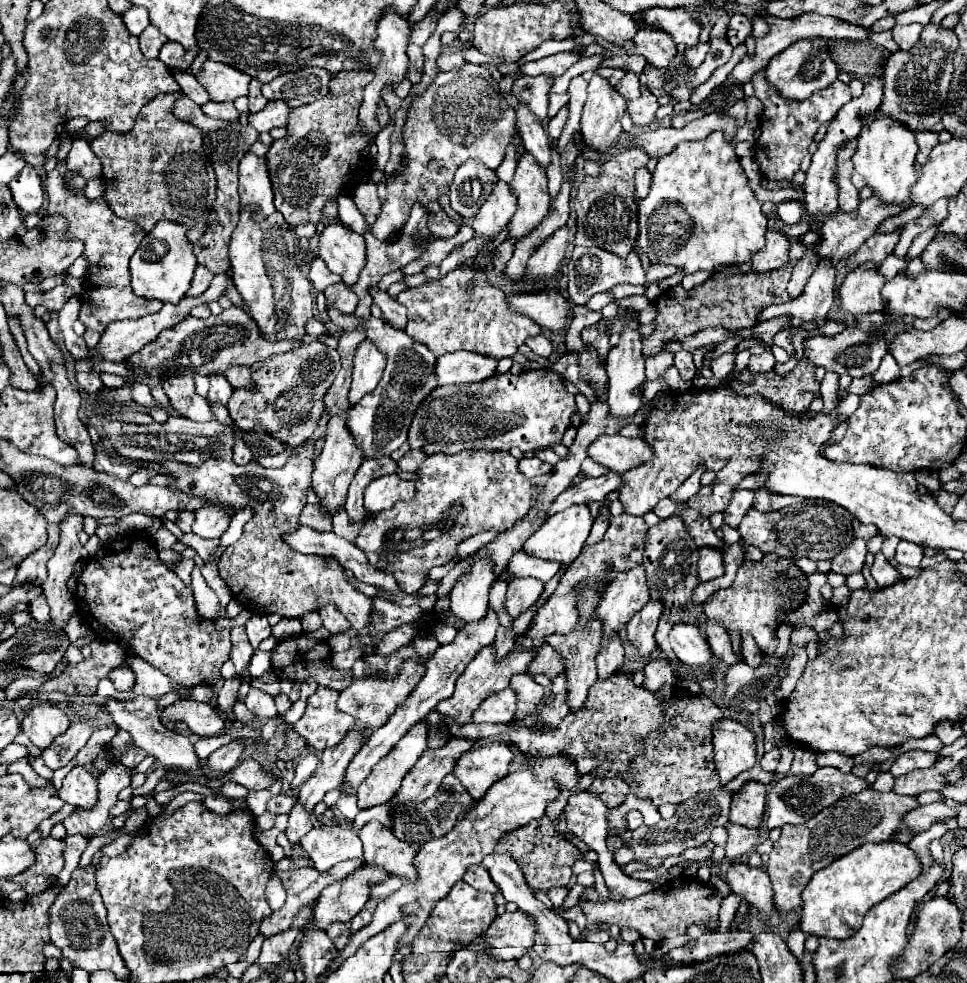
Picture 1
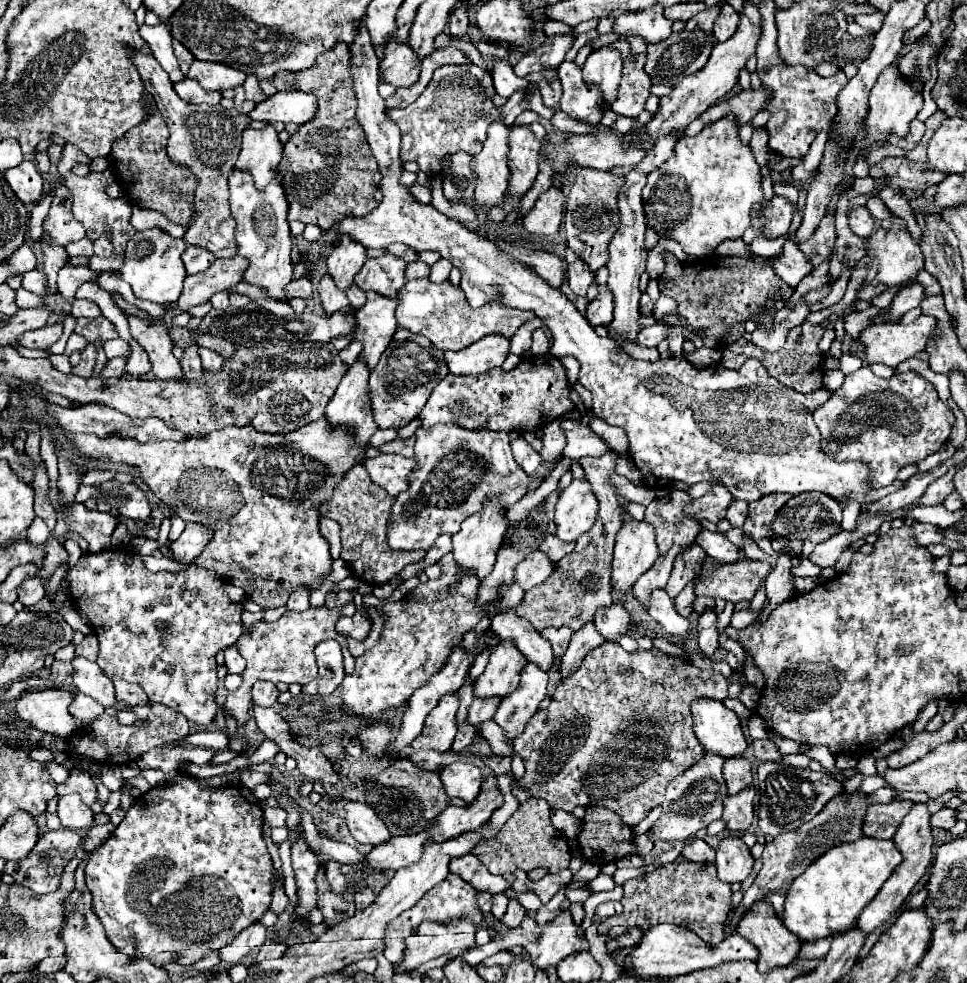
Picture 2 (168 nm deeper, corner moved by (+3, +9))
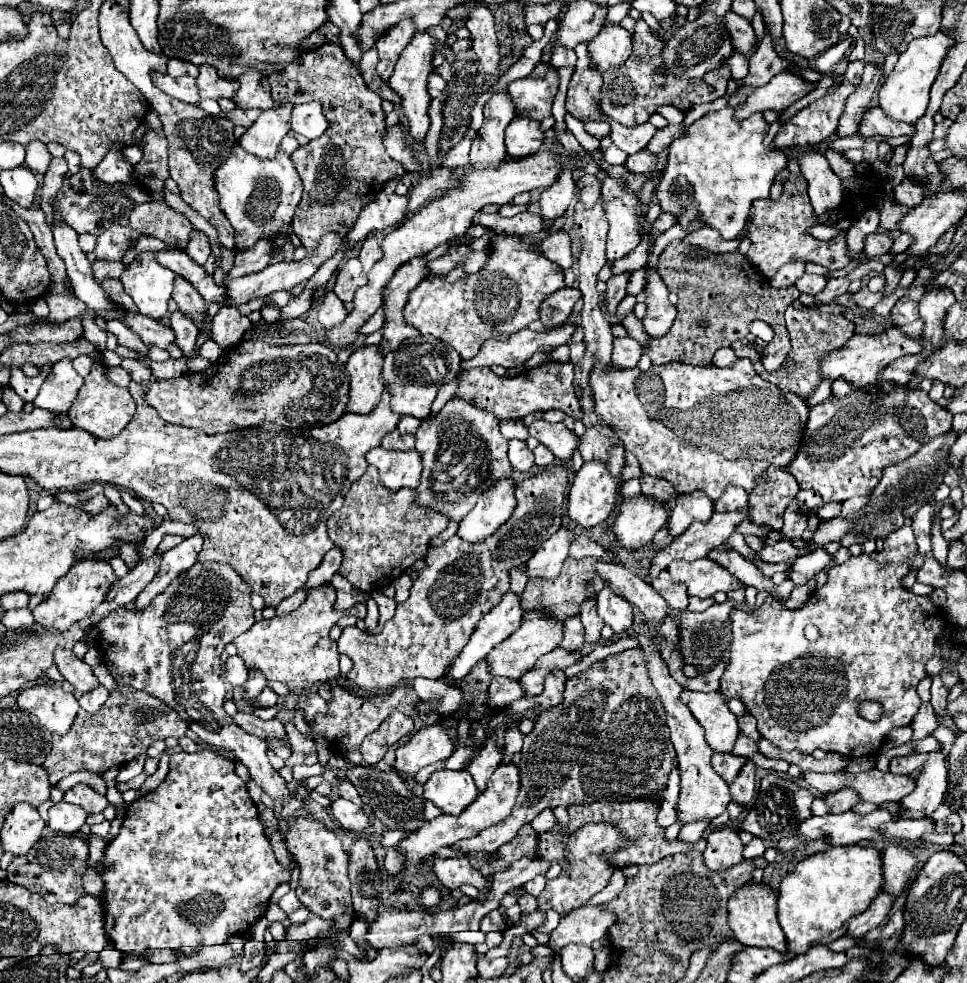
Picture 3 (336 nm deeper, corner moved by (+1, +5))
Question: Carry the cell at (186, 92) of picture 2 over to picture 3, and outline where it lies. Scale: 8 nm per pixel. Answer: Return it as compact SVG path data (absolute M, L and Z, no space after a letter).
M157 71L151 73L153 75L153 81L155 85L165 91L167 95L183 101L183 103L199 103L199 91L197 91L197 85L195 85L195 79L193 77L171 77L171 75L161 75Z

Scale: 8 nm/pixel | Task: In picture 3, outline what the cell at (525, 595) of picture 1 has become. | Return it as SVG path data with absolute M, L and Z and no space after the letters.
M561 527L557 533L553 533L527 561L529 577L545 577L545 579L557 577L563 561L569 555L571 541L575 541L575 533L567 527Z

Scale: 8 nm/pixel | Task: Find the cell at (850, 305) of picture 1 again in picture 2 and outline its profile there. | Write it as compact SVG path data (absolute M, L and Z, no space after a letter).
M877 229L867 239L867 255L879 261L877 277L887 289L915 281L923 269L921 249L909 231Z

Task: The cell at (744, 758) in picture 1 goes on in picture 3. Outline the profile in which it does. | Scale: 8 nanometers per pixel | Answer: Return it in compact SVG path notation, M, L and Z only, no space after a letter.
M683 691L681 701L705 729L705 741L709 747L717 753L729 753L739 735L739 727L737 717L727 707L727 699L721 693Z

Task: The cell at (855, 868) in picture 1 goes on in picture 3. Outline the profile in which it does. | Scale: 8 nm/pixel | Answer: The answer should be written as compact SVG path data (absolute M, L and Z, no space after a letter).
M847 845L813 853L795 863L779 887L777 921L785 933L789 953L807 953L815 943L831 943L847 933L847 921L859 915L883 887L883 867L879 851L871 847Z

